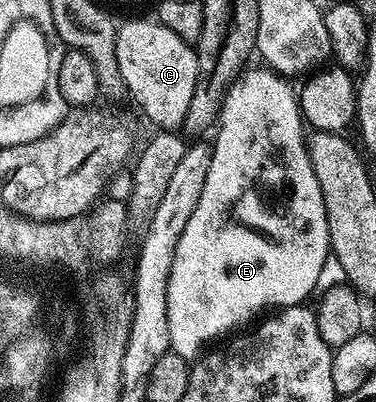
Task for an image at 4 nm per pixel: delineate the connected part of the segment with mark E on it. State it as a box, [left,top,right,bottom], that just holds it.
[166,68,332,360]

